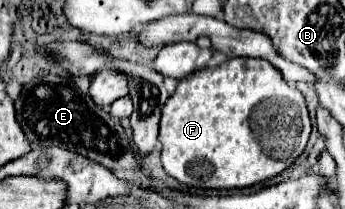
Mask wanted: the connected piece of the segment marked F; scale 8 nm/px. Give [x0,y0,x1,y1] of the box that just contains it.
[160,59,310,189]

